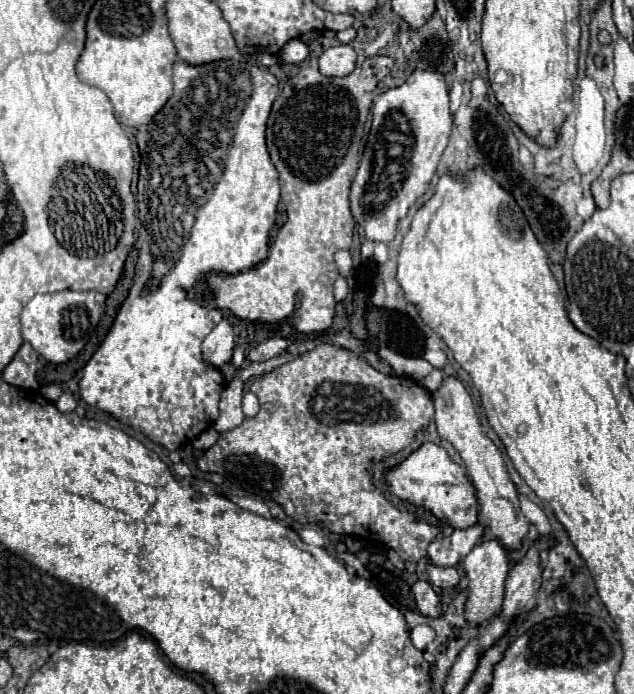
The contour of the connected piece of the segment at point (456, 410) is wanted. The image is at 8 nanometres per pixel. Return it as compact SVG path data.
M446 377L444 383L440 385L440 389L436 389L432 393L432 397L434 397L434 407L436 407L436 415L434 415L436 429L438 429L440 437L448 439L456 447L456 451L460 453L460 457L468 469L468 475L476 489L480 519L484 523L488 523L488 529L492 531L492 535L496 539L500 539L500 543L506 551L518 551L522 547L522 539L528 533L528 521L520 513L518 493L516 493L514 483L508 477L504 459L502 459L498 447L482 431L468 391L464 389L464 385L458 379Z

